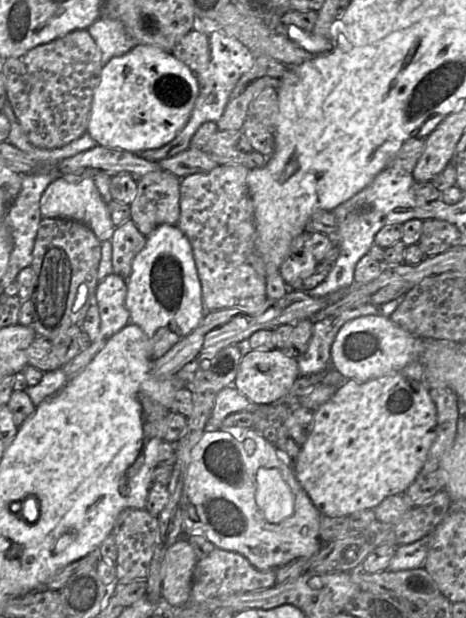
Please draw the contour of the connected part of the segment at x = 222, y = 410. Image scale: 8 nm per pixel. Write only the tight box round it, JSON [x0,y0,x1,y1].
[204,385,252,431]

